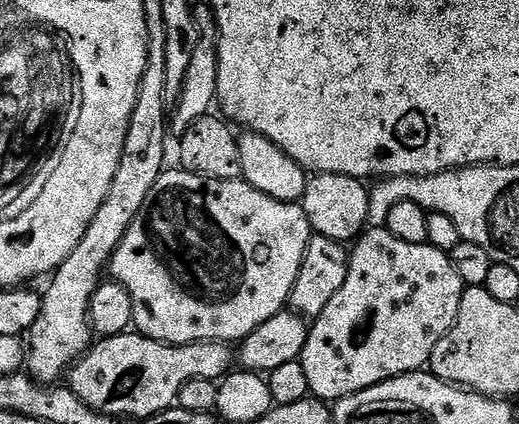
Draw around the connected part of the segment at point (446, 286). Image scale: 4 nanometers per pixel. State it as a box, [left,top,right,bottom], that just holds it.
[299,229,465,401]

